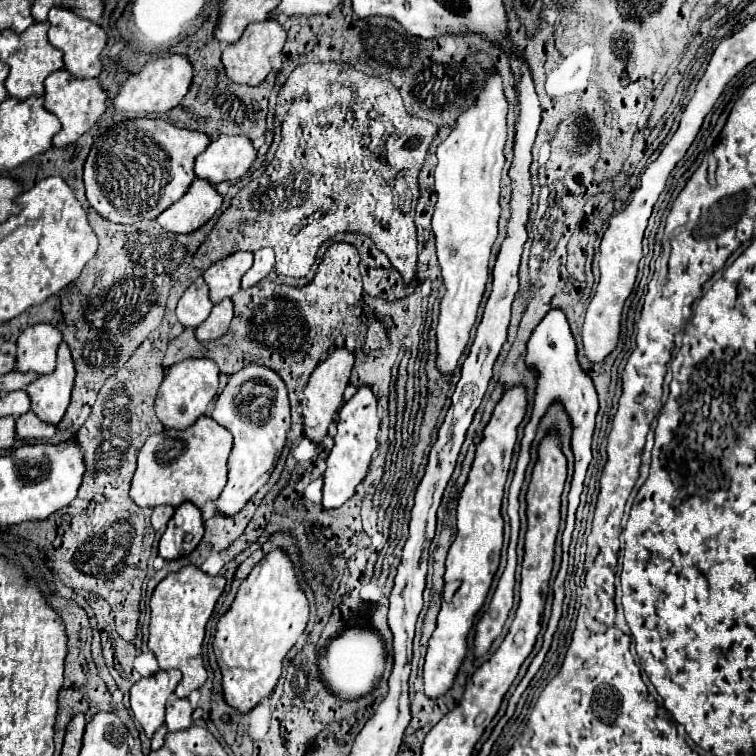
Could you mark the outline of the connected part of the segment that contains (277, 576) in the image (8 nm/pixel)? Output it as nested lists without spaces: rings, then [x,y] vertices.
[[[282,549],[262,557],[252,573],[238,587],[236,599],[220,617],[214,635],[214,655],[222,673],[224,701],[238,713],[250,713],[258,703],[272,695],[282,659],[304,633],[308,623],[308,599],[300,591],[296,567]]]

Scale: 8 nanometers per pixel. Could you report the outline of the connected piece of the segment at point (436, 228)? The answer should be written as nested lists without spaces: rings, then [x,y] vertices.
[[[478,55],[482,67],[492,73],[486,81],[486,91],[476,99],[474,107],[466,109],[454,131],[438,145],[436,193],[438,203],[432,215],[432,231],[436,237],[436,255],[442,271],[446,293],[440,301],[440,317],[436,327],[436,367],[442,375],[452,375],[460,355],[464,353],[470,329],[476,321],[478,305],[488,279],[488,259],[498,235],[500,217],[500,177],[504,169],[506,143],[506,113],[502,79],[492,71],[492,59]]]

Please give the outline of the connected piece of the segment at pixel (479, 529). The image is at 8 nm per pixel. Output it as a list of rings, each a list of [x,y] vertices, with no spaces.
[[[514,385],[512,389],[504,391],[502,399],[494,407],[488,425],[484,427],[484,439],[476,447],[476,459],[472,463],[472,471],[458,499],[458,535],[446,557],[444,581],[450,583],[460,579],[462,585],[450,601],[442,599],[436,629],[428,641],[428,653],[424,661],[424,687],[426,695],[432,699],[446,693],[454,683],[458,667],[462,665],[462,659],[466,655],[466,635],[474,623],[476,613],[486,601],[494,573],[500,563],[502,525],[504,525],[500,505],[508,467],[512,461],[512,451],[516,445],[518,425],[522,423],[524,415],[526,415],[526,389],[524,385]]]

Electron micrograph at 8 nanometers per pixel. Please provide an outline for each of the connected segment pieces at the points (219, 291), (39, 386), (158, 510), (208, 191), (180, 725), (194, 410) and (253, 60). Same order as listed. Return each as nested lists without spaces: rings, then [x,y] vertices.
[[[238,251],[234,255],[228,255],[226,259],[214,263],[204,273],[204,281],[210,287],[212,303],[220,303],[222,299],[238,293],[240,291],[240,279],[250,265],[252,265],[252,253],[250,251]]]
[[[66,343],[58,349],[58,365],[50,375],[38,377],[26,389],[32,399],[32,411],[44,421],[58,425],[70,403],[70,393],[74,385],[74,361],[70,347]]]
[[[166,505],[154,507],[154,511],[152,511],[152,527],[154,527],[154,531],[162,533],[166,529],[166,523],[170,521],[172,515],[174,515],[172,507],[166,507]]]
[[[194,179],[186,195],[170,205],[156,221],[172,233],[192,233],[206,225],[222,207],[222,195],[206,179]]]
[[[176,695],[168,697],[166,703],[166,717],[164,717],[164,727],[168,731],[182,731],[192,725],[192,707],[188,699],[178,699]]]
[[[184,359],[166,369],[164,381],[158,389],[154,411],[164,429],[186,429],[196,423],[208,409],[218,391],[218,367],[210,359]]]
[[[268,19],[268,21],[260,21],[260,23],[252,23],[246,27],[244,35],[240,37],[240,41],[226,45],[222,51],[222,63],[226,69],[226,75],[240,85],[258,85],[266,79],[266,75],[270,73],[270,59],[274,55],[278,55],[282,51],[286,43],[286,31],[284,27],[276,21],[276,19]]]

